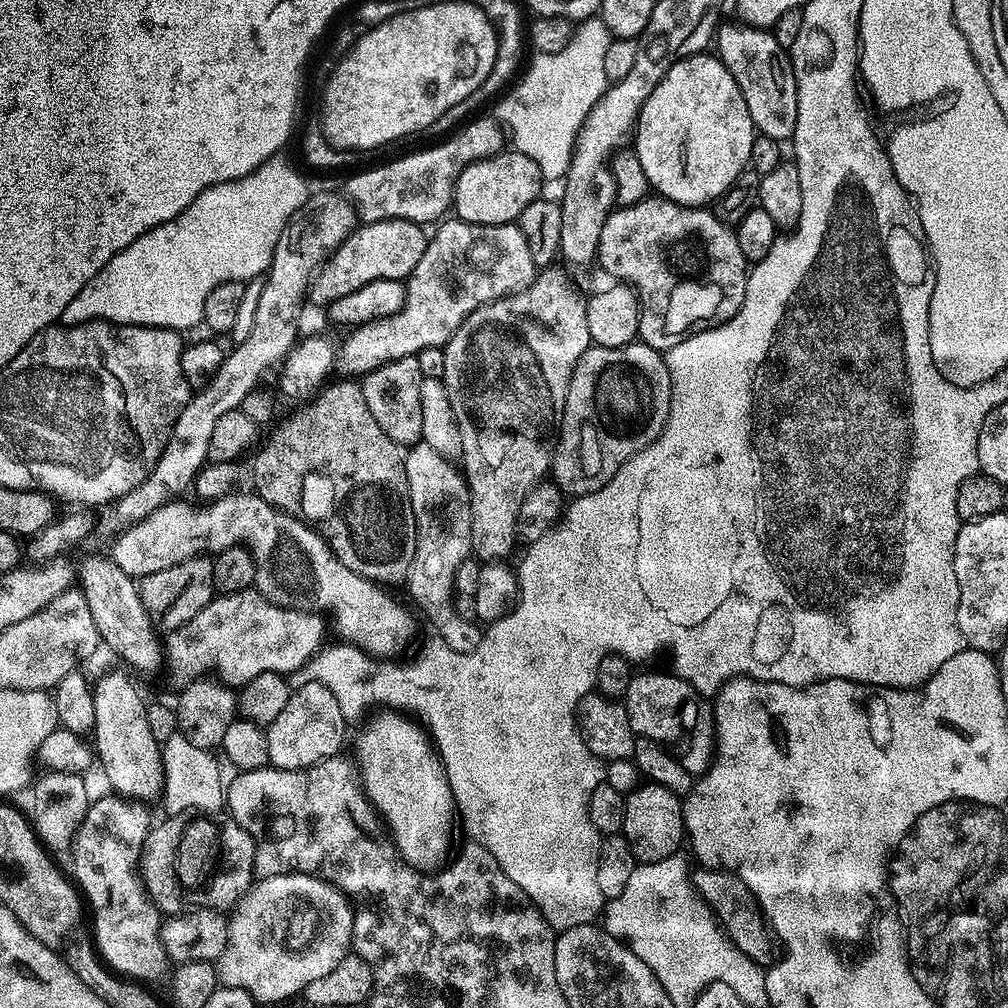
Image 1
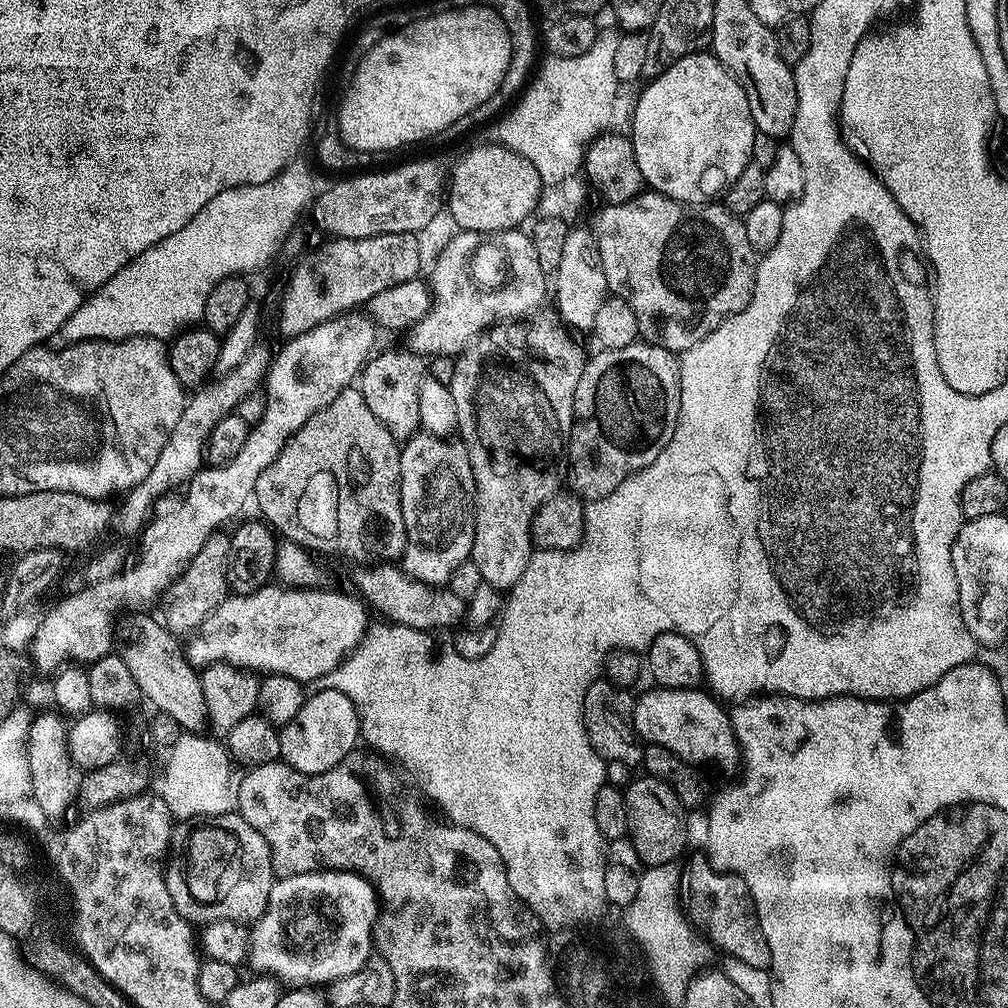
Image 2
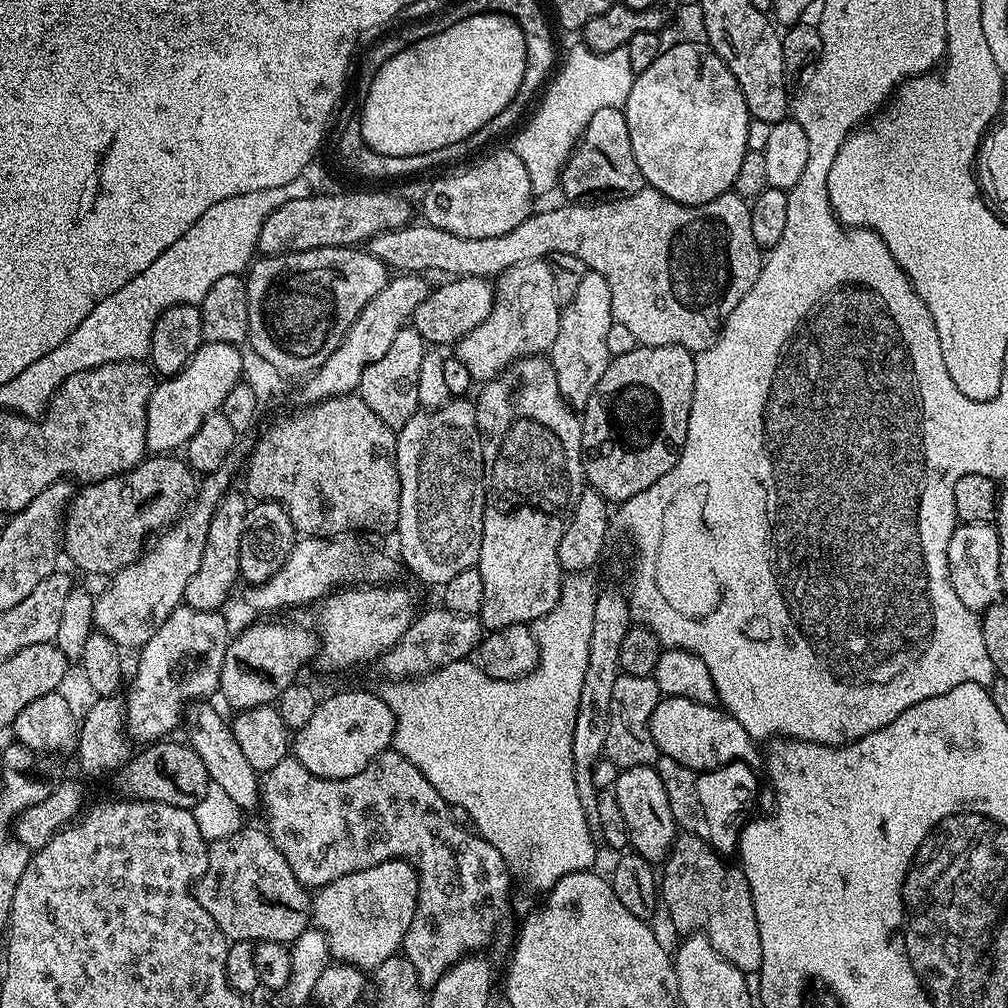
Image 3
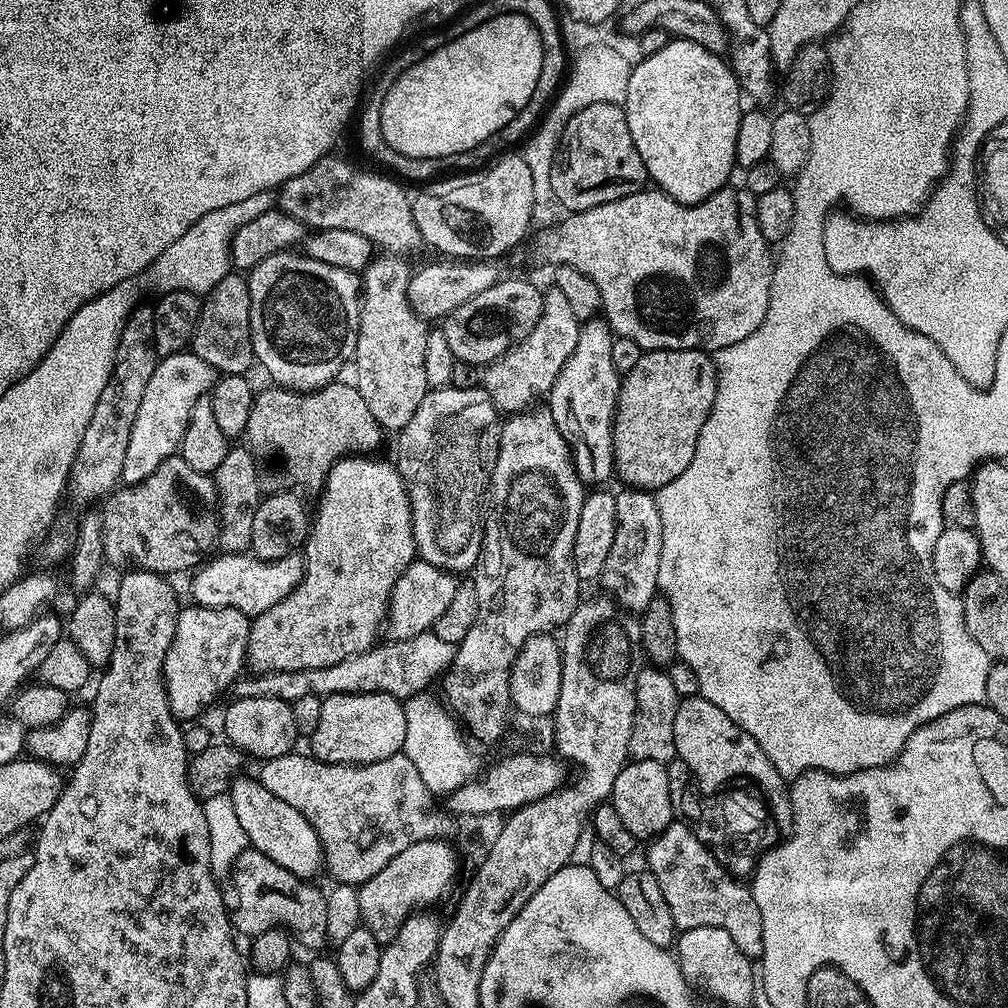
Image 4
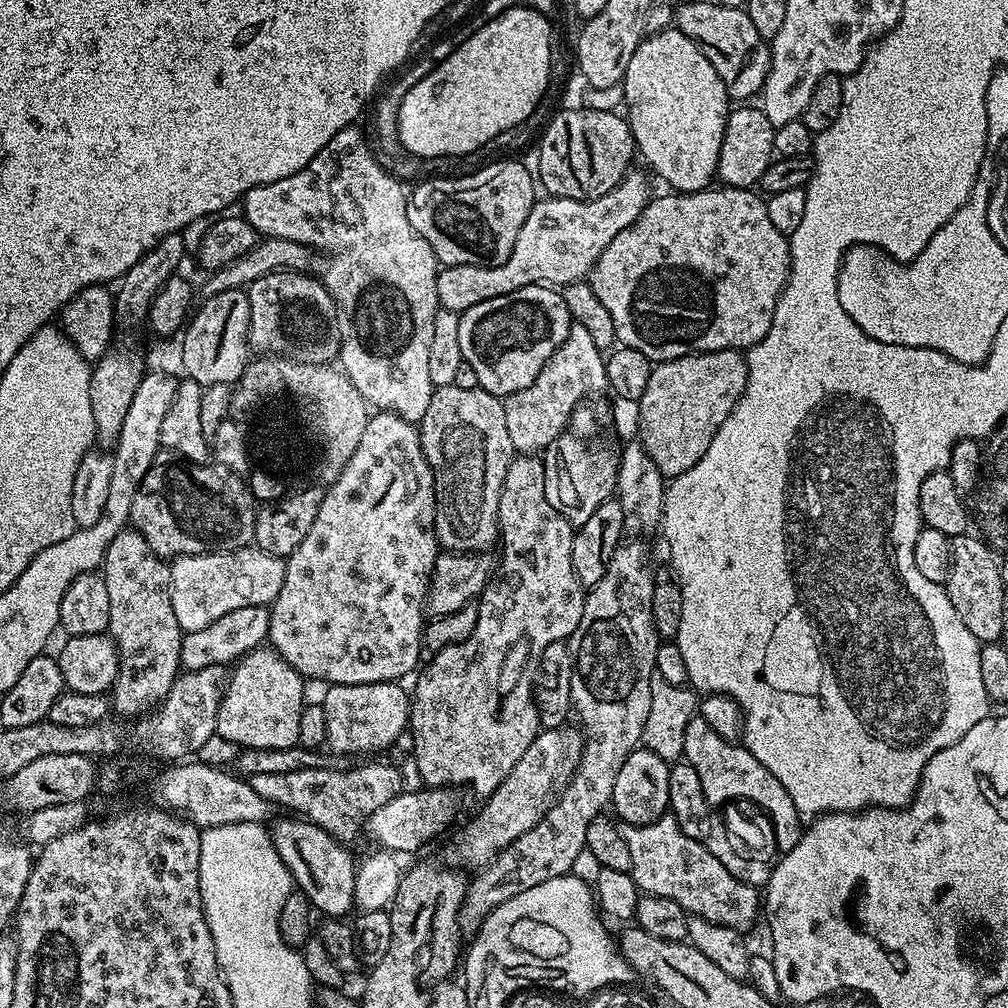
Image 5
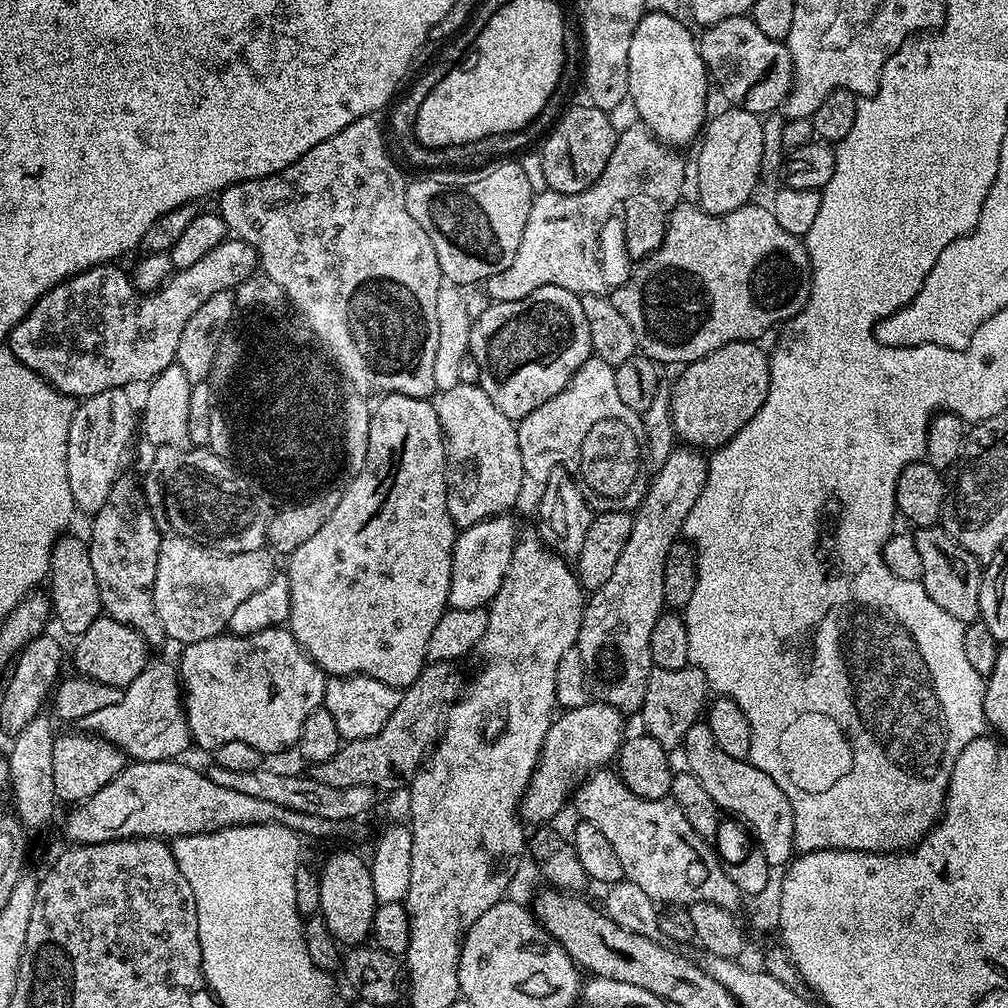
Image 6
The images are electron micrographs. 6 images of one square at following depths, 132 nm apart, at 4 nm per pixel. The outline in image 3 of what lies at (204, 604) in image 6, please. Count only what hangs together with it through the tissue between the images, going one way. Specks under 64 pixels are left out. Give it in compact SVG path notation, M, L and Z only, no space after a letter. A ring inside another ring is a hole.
M306 536L297 539L282 570L278 570L274 578L266 578L266 582L243 589L245 606L253 608L256 612L276 614L279 608L284 608L287 604L312 604L315 600L323 601L329 594L353 582L363 582L368 586L383 586L401 579L402 564L395 555L392 557L384 552L376 552L373 556L363 556L356 549L355 542L348 539L352 538Z

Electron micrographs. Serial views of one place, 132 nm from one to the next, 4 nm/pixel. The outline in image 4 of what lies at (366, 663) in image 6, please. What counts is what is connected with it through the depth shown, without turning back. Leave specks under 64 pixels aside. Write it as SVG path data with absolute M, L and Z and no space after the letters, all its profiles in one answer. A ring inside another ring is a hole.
M349 454L338 461L328 472L327 478L324 479L324 487L318 496L320 505L317 506L316 512L314 508L314 515L308 525L308 537L302 545L304 576L298 582L298 586L294 590L290 590L290 594L286 594L286 598L282 598L282 602L270 606L270 610L258 614L252 620L246 657L246 664L249 669L256 672L297 672L298 670L314 670L315 668L334 666L354 654L370 651L376 647L381 639L382 629L385 627L388 618L388 599L394 590L394 582L398 582L402 570L406 570L406 566L410 566L412 561L417 559L417 554L412 530L412 507L408 501L408 487L404 485L404 479L401 478L400 471L391 459L375 460L376 458L372 454Z

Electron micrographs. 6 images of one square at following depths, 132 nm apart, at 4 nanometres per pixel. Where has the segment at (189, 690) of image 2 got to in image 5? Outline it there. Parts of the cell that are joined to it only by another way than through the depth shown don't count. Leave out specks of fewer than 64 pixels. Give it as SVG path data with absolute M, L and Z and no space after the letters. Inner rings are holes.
M303 818L288 819L292 820L273 819L270 824L270 833L274 846L278 850L278 858L282 858L282 862L286 862L286 870L290 870L293 885L306 894L306 898L311 902L313 909L319 915L321 912L321 917L347 917L347 912L353 911L354 908L354 878L358 867L357 861L355 859L352 861L351 854L344 849L347 847L341 841L336 840L329 832L318 827L317 824Z

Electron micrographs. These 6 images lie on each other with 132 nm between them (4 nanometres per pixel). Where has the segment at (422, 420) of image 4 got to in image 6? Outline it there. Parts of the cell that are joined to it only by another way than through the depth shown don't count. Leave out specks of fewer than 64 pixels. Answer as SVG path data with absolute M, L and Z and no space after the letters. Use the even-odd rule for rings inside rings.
M459 384L454 386L454 390L446 390L439 393L434 400L436 413L438 414L438 422L440 428L444 431L444 443L448 454L448 489L446 490L446 510L450 510L450 518L456 523L457 529L469 528L483 520L489 520L495 516L502 516L511 513L512 507L516 504L516 499L520 496L520 491L526 485L526 477L524 467L522 466L522 453L518 451L518 434L516 433L516 424L506 414L502 414L502 410L498 410L498 406L494 406L494 402L490 402L490 398L481 390L479 384Z

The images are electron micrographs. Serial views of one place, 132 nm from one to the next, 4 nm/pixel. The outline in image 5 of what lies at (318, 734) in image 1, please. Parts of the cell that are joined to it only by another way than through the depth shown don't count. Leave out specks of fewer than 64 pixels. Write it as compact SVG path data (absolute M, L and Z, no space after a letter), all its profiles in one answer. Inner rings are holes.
M400 682L331 685L322 697L327 747L349 758L355 758L359 752L380 752L390 747L409 727L410 692L404 686Z

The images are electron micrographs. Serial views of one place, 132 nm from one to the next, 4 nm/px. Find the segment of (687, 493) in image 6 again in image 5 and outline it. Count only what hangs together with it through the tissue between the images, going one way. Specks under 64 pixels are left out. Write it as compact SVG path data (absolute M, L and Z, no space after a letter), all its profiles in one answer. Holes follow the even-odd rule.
M625 539L614 550L610 562L606 566L606 574L590 589L584 597L582 619L574 634L566 643L572 651L572 673L570 674L570 709L573 717L577 716L582 729L584 748L580 752L580 765L576 773L563 785L562 791L548 807L542 819L526 834L510 846L506 846L495 860L476 876L465 887L464 901L460 907L461 937L471 938L482 926L482 922L506 898L514 898L514 894L522 894L522 890L530 890L530 886L538 886L538 882L546 882L550 878L569 875L576 864L576 859L585 855L586 830L594 818L598 818L611 805L614 794L614 781L618 779L618 770L622 770L622 762L630 758L642 741L642 730L646 726L646 718L650 714L650 682L656 670L656 652L662 640L656 634L652 617L652 595L656 578L653 565L648 565L648 548L643 539Z

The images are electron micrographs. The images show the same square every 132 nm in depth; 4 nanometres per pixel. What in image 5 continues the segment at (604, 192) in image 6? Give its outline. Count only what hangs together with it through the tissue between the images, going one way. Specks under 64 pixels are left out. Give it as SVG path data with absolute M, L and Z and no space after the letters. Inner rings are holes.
M630 170L624 181L610 194L597 200L562 200L559 198L540 198L533 204L526 222L522 222L522 230L518 230L518 238L514 242L514 250L506 262L495 264L492 268L482 268L478 264L453 264L441 267L436 274L436 293L440 299L440 307L451 312L465 312L470 306L478 306L478 302L487 302L489 298L502 298L502 294L514 294L514 290L522 290L531 284L545 286L563 286L583 281L591 273L598 262L602 250L622 230L631 226L640 217L640 211L648 205L648 180L637 170Z

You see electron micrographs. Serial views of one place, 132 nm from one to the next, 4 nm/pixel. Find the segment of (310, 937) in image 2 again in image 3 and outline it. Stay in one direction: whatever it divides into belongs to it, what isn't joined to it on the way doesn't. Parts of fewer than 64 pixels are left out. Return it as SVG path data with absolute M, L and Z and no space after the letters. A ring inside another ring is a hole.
M387 860L373 868L346 874L323 885L311 897L310 920L328 939L328 954L333 961L353 964L361 970L375 970L382 962L386 962L386 958L401 951L406 930L410 930L410 922L414 922L419 893L420 880L416 876L416 869L404 860Z

